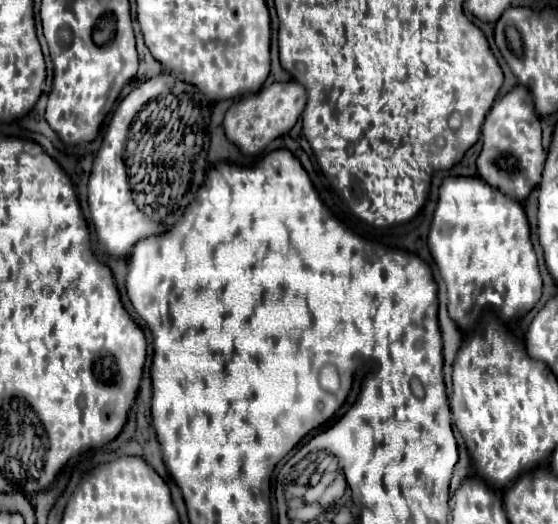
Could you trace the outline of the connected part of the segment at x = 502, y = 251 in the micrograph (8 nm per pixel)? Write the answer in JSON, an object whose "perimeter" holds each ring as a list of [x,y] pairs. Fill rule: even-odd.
{"perimeter":[[[462,176],[444,178],[428,234],[428,246],[446,284],[448,314],[462,332],[470,332],[486,308],[492,308],[502,322],[510,322],[524,316],[538,304],[542,294],[542,278],[530,242],[530,226],[526,214],[520,204],[514,204],[514,200],[502,196],[502,192],[494,192],[494,188],[482,184],[482,180]],[[504,264],[512,264],[512,274],[504,270]]]}

